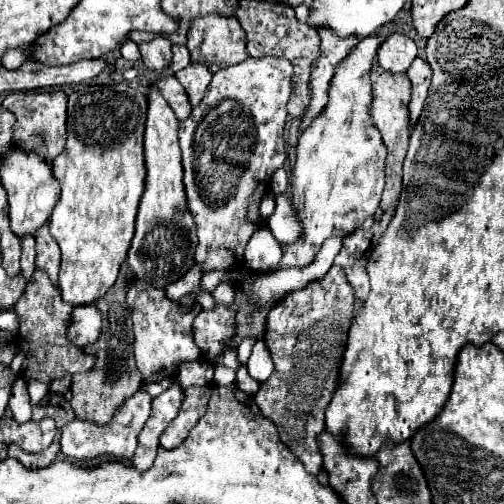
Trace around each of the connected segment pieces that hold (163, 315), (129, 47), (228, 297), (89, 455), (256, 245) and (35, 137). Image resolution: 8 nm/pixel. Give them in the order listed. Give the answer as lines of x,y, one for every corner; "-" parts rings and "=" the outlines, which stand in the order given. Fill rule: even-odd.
142,281
130,287
128,305
132,307
132,323
136,337
134,339
136,365
142,373
144,383
176,375
182,363
202,359
202,351
194,343
194,319
202,311
200,305
194,305
190,313
182,313
178,305
164,295
164,289
144,285
=
126,41
122,47
120,47
120,53
124,59
130,59
130,61
140,61
140,49
134,41
=
220,283
214,291
212,291
212,295
214,295
214,299
218,301
218,303
222,303
222,305
234,305
234,285
232,283
=
140,391
132,399
124,401
120,411
114,415
114,419
106,427
96,427
88,421
74,419
72,423
62,427
62,437
60,437
62,453
68,459
94,459
94,457
100,457
100,455
132,457
134,451
136,451
136,437
142,431
144,423
148,421
150,407
152,407
152,395
148,395
146,391
=
264,227
264,231
256,231
256,235
252,235
252,239
248,241
246,263
256,271
276,271
280,267
282,253
284,245
276,241
270,229
=
32,91
32,93
10,93
2,107
14,113
14,145
24,153
36,153
46,163
52,163
60,151
66,147
66,103
68,95
64,91

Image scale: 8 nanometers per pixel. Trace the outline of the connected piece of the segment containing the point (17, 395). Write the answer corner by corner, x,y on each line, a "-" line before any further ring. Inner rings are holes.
22,377
16,379
10,395
10,409
16,421
28,421
32,417
32,407
30,407
30,397
26,391
26,383

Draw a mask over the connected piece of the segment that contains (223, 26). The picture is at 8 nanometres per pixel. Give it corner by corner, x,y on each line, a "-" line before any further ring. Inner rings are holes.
210,15
210,17
204,17
204,19
194,19
192,25
190,25
190,31
188,31
186,47
190,51
192,63
206,63
212,71
222,69
222,67
230,67
230,65
238,65
238,63
248,59
246,31
240,27
240,21
236,21
236,17
-
202,45
206,47
208,55
204,55

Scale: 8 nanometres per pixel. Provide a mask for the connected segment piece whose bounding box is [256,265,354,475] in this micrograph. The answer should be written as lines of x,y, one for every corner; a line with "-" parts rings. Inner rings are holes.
334,265
322,279
284,295
284,299
270,309
266,319
264,343
272,355
274,373
260,383
256,403
260,411
264,411
266,419
276,423
280,439
300,455
300,461
312,475
318,475
322,467
318,435
326,429
324,409
336,389
338,369
352,319
352,305
354,291
344,271

